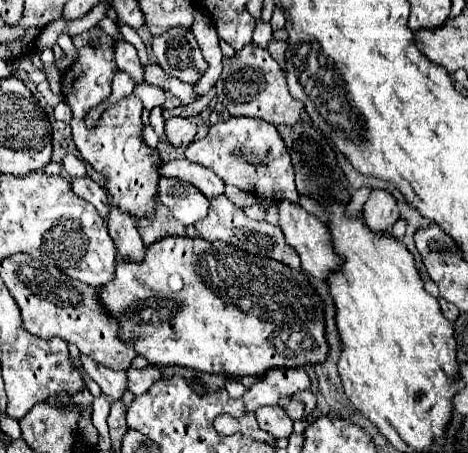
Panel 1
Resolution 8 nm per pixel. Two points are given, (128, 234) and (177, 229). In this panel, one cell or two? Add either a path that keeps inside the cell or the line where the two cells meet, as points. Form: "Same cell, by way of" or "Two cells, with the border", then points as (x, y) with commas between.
Two cells, with the border (138, 220), (138, 229), (141, 233), (143, 242), (146, 244), (146, 246)

